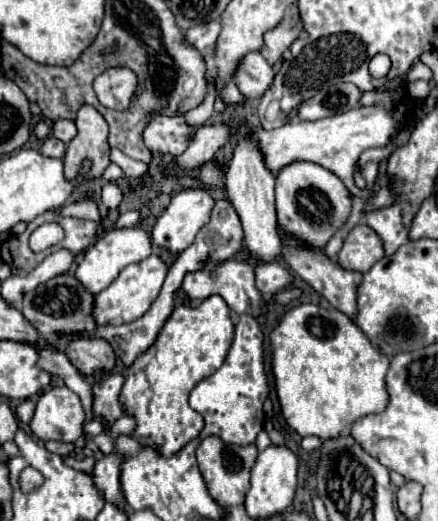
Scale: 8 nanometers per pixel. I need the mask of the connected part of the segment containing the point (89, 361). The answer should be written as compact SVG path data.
M75 339L67 345L65 353L71 365L83 375L93 375L97 371L113 371L117 363L117 355L105 339Z

